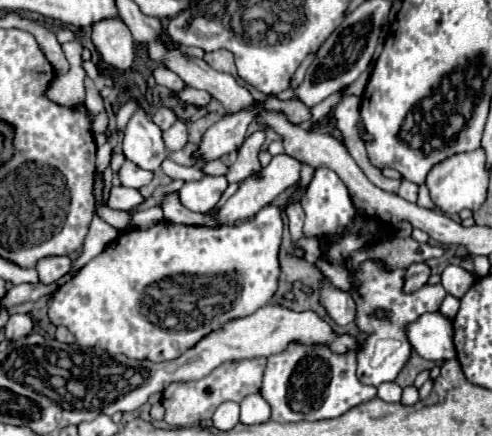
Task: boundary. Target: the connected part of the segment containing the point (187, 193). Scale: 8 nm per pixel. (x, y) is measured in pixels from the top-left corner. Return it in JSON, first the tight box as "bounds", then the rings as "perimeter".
{"bounds":[181,177,227,213],"perimeter":[[[205,177],[201,181],[187,181],[181,189],[181,205],[191,211],[207,213],[219,201],[221,193],[227,189],[225,177]]]}

